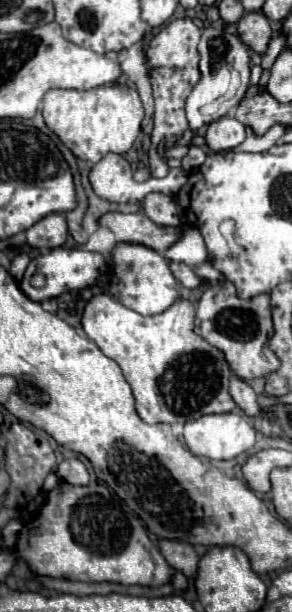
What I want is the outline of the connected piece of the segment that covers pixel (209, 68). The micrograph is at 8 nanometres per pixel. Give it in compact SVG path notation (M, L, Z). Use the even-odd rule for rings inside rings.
M204 28L202 32L202 42L198 46L198 54L200 54L200 80L194 86L190 100L186 100L186 118L188 124L196 124L196 122L214 122L222 116L226 116L234 106L236 106L236 98L242 98L248 84L250 84L250 56L248 56L248 48L240 42L238 36L224 32L220 28ZM230 70L238 70L240 74L240 86L234 92L232 98L224 98L226 90L228 90L228 80L230 78Z

